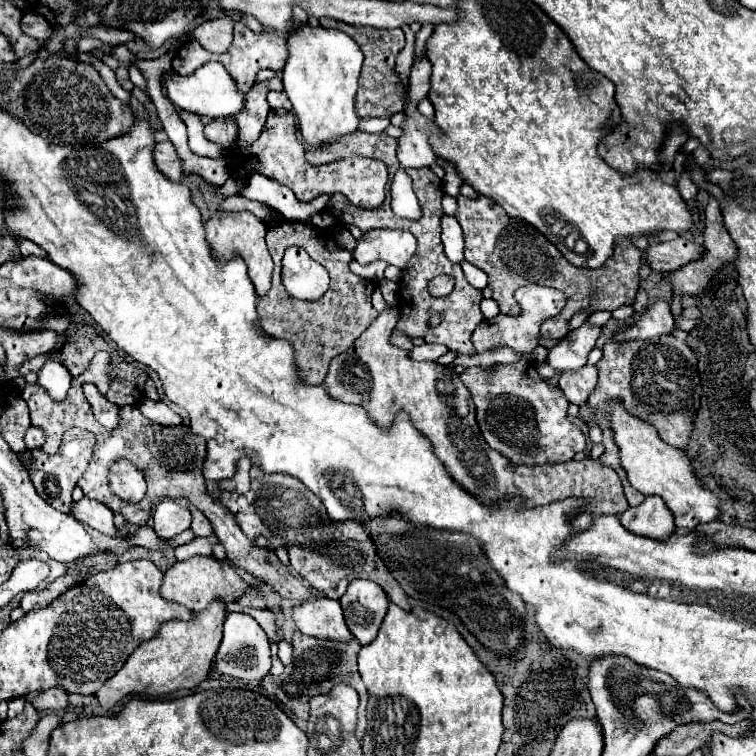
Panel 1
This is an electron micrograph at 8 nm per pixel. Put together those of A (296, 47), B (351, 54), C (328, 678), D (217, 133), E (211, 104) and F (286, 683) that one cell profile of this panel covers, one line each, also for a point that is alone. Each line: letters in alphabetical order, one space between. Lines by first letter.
A B
C F
D
E

